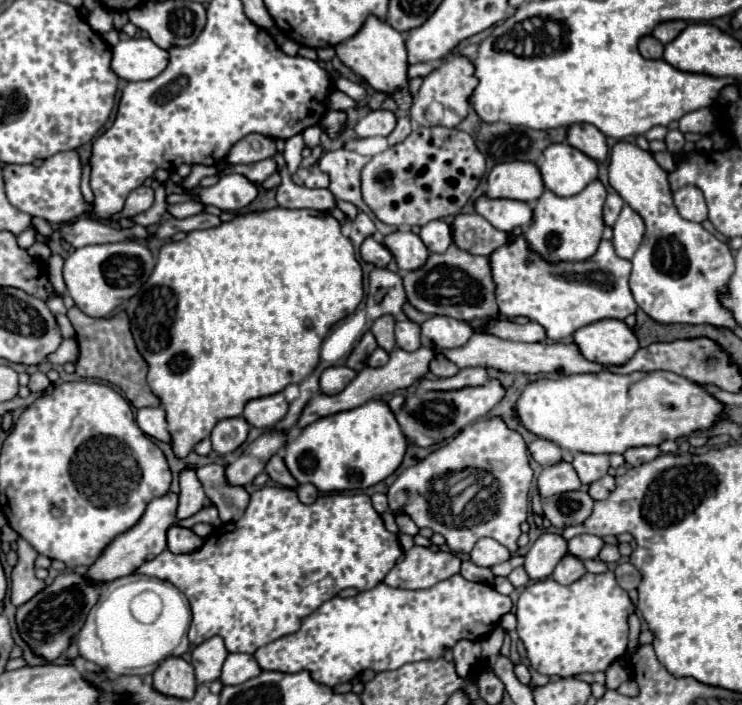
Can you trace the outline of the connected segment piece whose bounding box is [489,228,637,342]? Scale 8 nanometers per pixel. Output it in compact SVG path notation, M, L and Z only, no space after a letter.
M523 228L507 232L507 242L493 250L489 256L491 274L495 280L495 300L499 314L505 318L525 316L541 324L547 338L559 342L569 338L581 326L603 318L625 320L637 310L633 294L629 290L631 262L615 254L609 240L601 240L595 256L581 262L559 262L551 264L537 252L531 252Z

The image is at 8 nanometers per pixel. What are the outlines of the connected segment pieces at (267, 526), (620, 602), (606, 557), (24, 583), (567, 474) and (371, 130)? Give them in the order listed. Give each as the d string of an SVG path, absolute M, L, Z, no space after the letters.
M265 486L251 494L241 520L213 528L199 550L193 554L171 554L169 550L163 550L137 572L167 580L189 598L193 610L193 622L189 628L191 644L197 646L211 636L221 636L229 652L253 654L257 648L297 632L301 620L323 602L337 596L337 592L345 588L365 592L381 584L401 554L397 536L385 530L383 520L375 512L367 494L330 493L319 496L307 506L297 500L293 488Z
M613 572L605 574L583 574L577 582L561 586L551 578L529 584L517 602L517 634L527 648L531 666L547 676L575 676L583 672L605 672L611 662L625 656L629 624L627 618L635 612L635 604L629 594L619 588Z
M605 544L603 550L599 552L599 560L603 562L617 562L619 560L619 550L615 544Z
M23 538L17 540L19 542L19 562L13 568L11 574L11 602L15 606L25 604L27 600L31 600L35 594L39 594L47 584L45 580L39 580L35 576L35 558L33 554L27 554L27 542Z
M559 462L543 468L543 472L537 478L537 486L539 486L541 498L547 498L569 490L579 490L581 480L569 462Z
M373 110L367 112L355 126L355 134L359 138L371 138L371 136L387 136L395 128L397 116L391 110Z

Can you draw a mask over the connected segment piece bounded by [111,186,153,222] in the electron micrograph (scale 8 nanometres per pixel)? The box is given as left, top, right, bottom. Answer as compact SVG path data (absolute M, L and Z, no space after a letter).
M139 186L135 188L129 196L127 196L127 202L125 202L125 208L121 214L117 214L111 222L117 222L119 218L127 218L127 216L135 216L139 212L145 212L149 210L153 204L153 188L147 188L147 186Z

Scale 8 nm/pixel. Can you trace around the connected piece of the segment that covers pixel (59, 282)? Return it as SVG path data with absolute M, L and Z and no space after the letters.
M53 254L53 256L47 260L47 276L49 276L49 280L53 282L53 286L55 286L55 290L59 292L59 296L65 294L65 282L63 282L63 274L61 274L63 262L65 262L65 260L63 260L59 254Z

